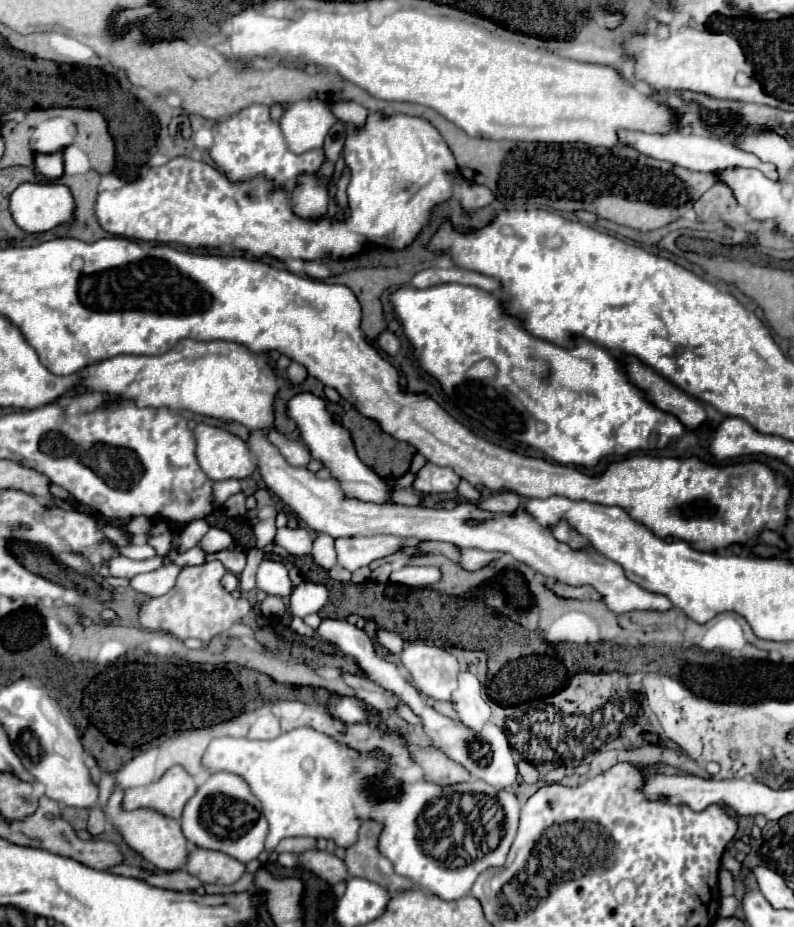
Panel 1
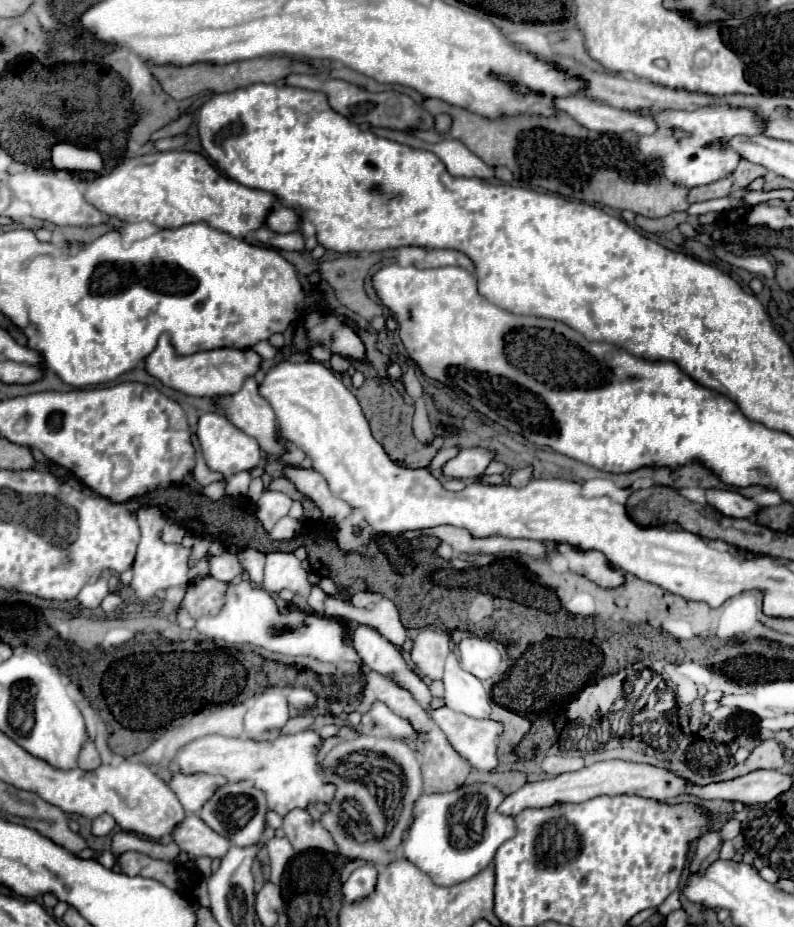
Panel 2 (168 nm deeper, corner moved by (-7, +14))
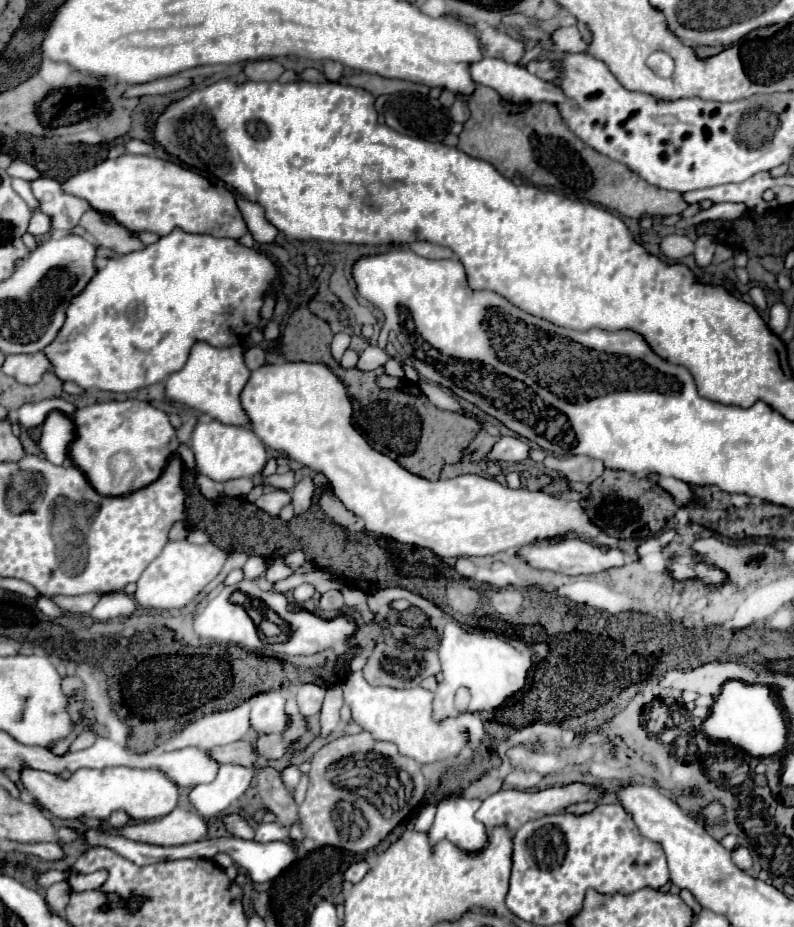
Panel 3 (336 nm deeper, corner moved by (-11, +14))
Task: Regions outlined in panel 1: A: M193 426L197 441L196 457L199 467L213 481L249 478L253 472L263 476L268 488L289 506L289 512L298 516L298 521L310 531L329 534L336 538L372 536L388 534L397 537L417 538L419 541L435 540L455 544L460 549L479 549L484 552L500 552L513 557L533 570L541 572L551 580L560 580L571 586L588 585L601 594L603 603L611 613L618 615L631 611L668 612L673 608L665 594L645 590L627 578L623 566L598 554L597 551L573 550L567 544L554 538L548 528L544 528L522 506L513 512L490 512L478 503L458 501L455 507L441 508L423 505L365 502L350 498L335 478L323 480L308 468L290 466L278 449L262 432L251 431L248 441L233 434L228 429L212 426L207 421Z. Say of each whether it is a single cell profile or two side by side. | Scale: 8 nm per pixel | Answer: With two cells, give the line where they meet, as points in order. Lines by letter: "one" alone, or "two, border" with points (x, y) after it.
A: two, border (246, 441), (254, 458), (257, 471)

